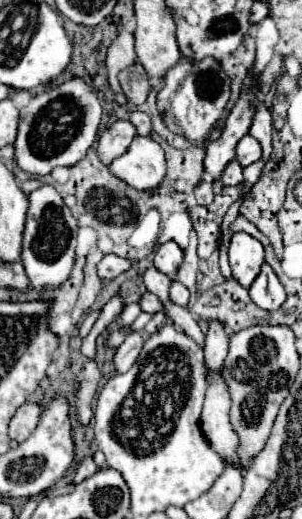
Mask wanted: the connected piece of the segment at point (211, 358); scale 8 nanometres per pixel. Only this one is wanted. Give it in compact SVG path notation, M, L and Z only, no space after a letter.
M212 321L206 333L206 343L204 343L204 365L208 373L220 373L222 363L228 353L228 337L224 331L224 325L218 321Z

